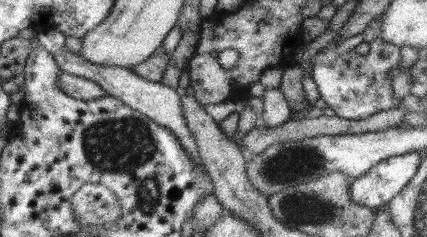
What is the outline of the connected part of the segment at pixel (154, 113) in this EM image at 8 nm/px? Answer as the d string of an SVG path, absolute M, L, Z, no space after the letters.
M63 47L61 51L57 51L53 55L54 61L57 63L61 72L67 74L89 77L105 94L121 100L129 108L139 111L141 114L154 120L158 125L166 126L180 142L181 148L185 150L187 156L195 168L202 166L197 146L192 139L191 133L186 129L184 120L180 111L180 96L177 95L175 89L169 88L160 82L149 82L143 80L140 76L133 74L129 69L118 66L99 66L91 65L79 53L71 53L67 47Z

